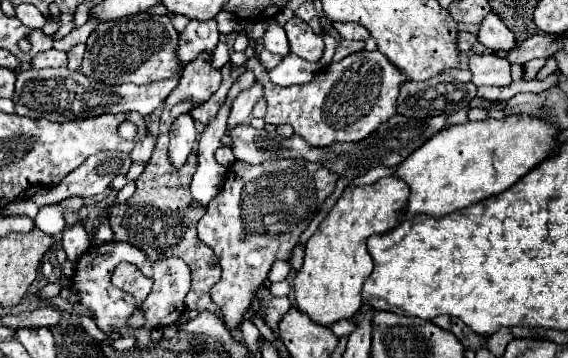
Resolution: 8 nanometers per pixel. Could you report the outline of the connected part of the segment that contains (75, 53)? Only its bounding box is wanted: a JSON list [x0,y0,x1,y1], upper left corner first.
[68,44,84,70]

